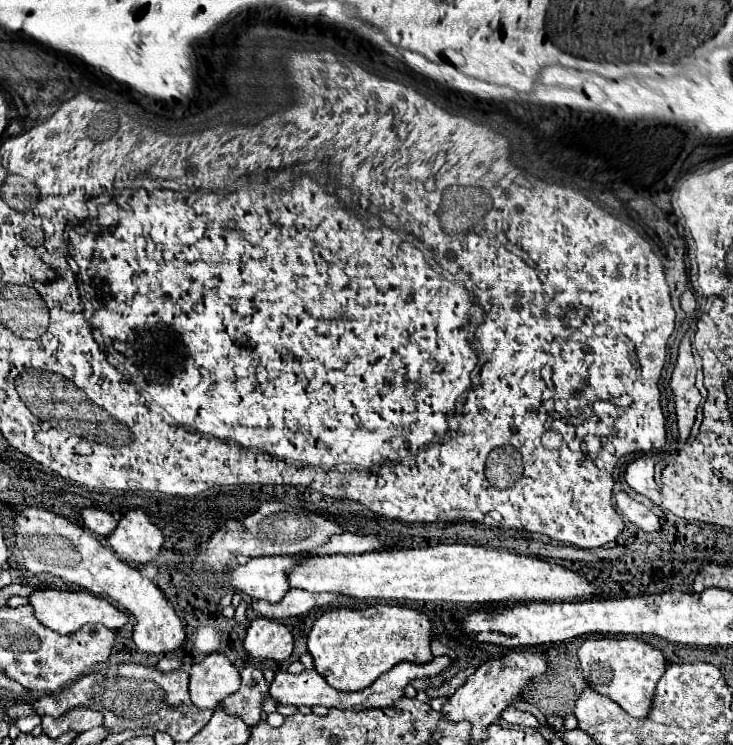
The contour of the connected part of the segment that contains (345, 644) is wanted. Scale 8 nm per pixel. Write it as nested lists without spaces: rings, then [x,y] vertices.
[[[372,605],[364,609],[340,607],[334,611],[326,611],[312,625],[306,643],[308,653],[314,657],[316,671],[326,679],[328,685],[340,691],[360,691],[372,685],[380,675],[390,671],[400,661],[414,661],[414,663],[430,661],[432,659],[430,641],[432,641],[432,621],[426,613],[400,605]]]

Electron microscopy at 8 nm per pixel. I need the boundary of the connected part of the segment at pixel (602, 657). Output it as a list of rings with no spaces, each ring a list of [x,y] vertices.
[[[634,637],[586,639],[578,649],[578,659],[580,659],[582,673],[588,685],[594,691],[616,701],[622,709],[626,709],[636,719],[646,717],[648,711],[652,709],[656,683],[664,675],[666,665],[668,665],[660,649]]]

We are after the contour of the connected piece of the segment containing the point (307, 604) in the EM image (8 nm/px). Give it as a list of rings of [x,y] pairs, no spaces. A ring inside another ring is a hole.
[[[290,589],[280,603],[272,605],[268,601],[254,601],[252,609],[258,611],[258,615],[262,615],[266,619],[280,621],[286,617],[302,615],[302,613],[310,611],[312,607],[332,605],[334,601],[336,601],[336,595],[330,595],[330,593],[312,593],[312,591],[304,591],[304,589]]]

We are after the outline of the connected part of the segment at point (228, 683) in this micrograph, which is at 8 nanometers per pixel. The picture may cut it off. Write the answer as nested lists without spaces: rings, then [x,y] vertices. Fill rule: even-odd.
[[[210,653],[204,661],[194,663],[190,667],[190,695],[200,709],[216,709],[220,701],[224,701],[230,693],[236,693],[238,689],[240,689],[240,669],[224,653]]]

